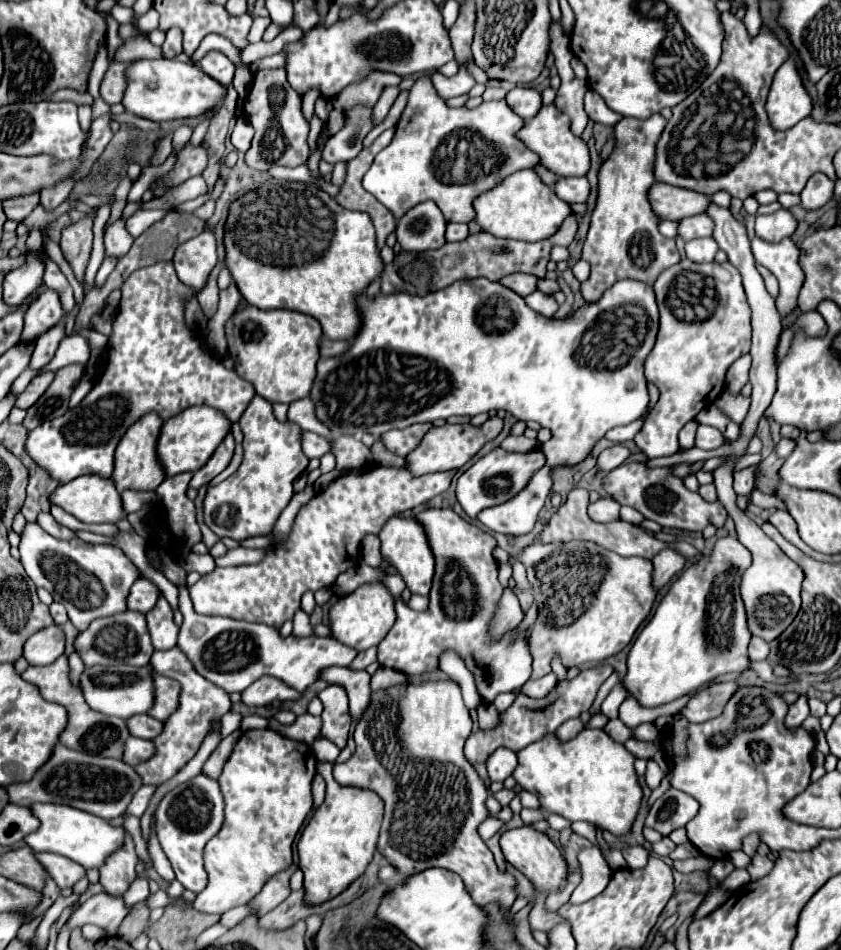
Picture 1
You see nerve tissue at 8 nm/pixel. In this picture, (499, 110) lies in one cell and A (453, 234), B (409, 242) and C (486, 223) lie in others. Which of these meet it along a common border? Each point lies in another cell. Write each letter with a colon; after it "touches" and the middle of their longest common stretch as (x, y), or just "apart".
A: touches (457, 222)
B: touches (423, 202)
C: touches (494, 187)

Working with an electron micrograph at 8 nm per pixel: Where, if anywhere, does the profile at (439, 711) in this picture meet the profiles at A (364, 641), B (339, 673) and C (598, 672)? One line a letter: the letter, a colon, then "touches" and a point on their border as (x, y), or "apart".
A: apart
B: touches (365, 708)
C: touches (464, 753)

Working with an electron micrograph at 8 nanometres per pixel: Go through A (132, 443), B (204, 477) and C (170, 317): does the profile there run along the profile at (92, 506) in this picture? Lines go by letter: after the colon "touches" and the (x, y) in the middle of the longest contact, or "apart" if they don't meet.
A: touches (121, 495)
B: apart
C: touches (84, 474)

